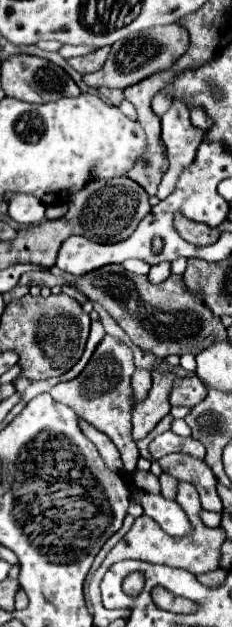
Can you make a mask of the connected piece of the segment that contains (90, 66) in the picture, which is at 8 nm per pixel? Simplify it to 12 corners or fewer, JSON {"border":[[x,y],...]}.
{"border":[[110,47],[68,59],[78,73],[92,73],[104,65]]}

